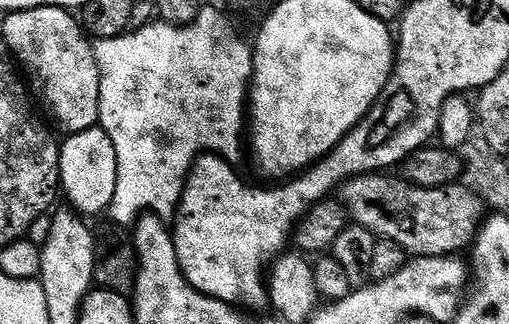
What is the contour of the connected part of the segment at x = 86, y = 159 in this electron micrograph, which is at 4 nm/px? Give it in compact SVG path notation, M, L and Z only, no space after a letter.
M99 126L82 132L74 132L69 141L61 144L61 182L60 191L69 199L68 207L82 217L108 213L115 198L117 185L117 159L111 138Z

